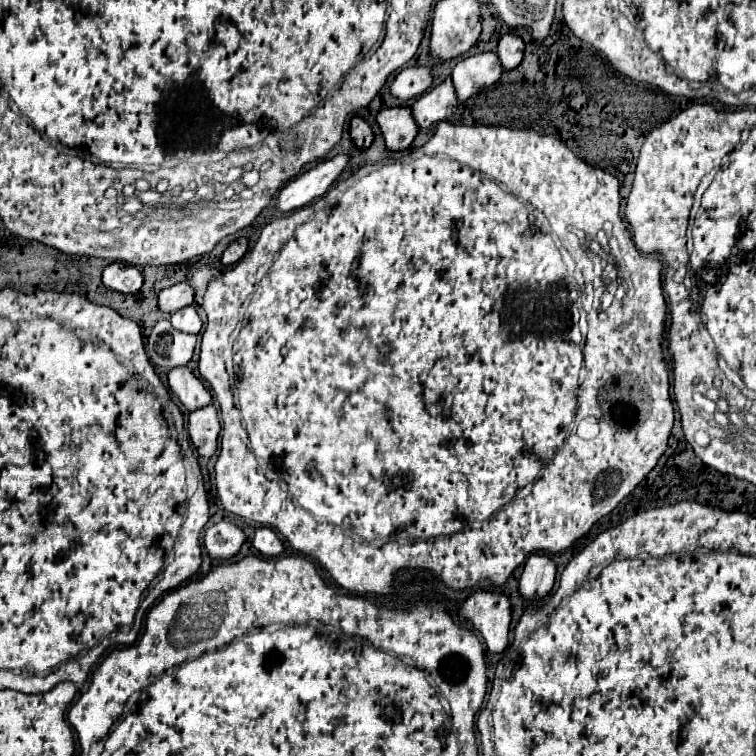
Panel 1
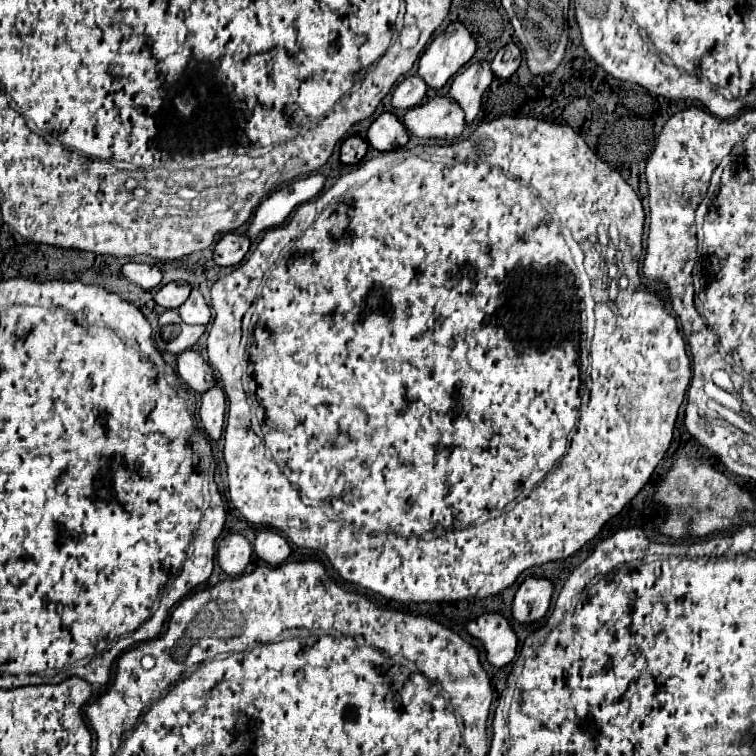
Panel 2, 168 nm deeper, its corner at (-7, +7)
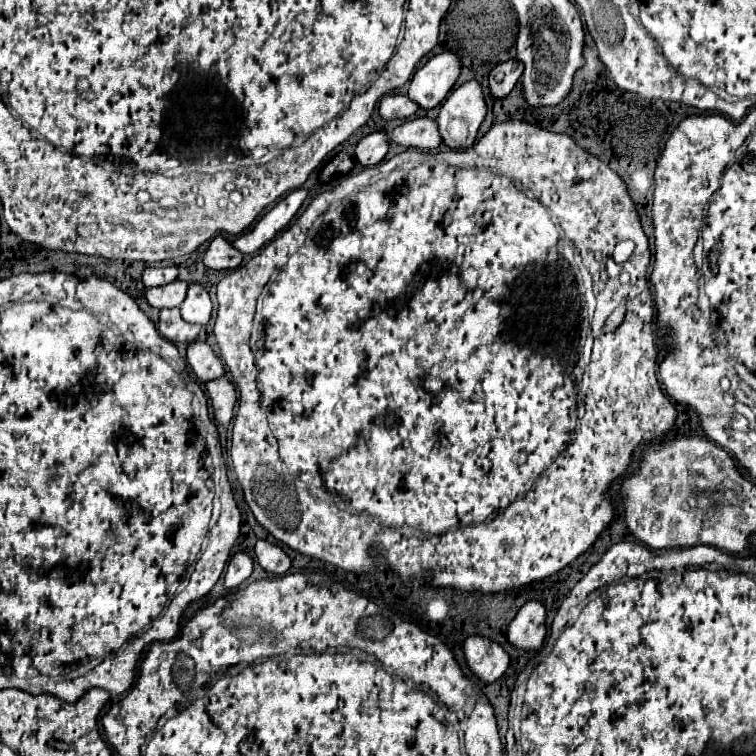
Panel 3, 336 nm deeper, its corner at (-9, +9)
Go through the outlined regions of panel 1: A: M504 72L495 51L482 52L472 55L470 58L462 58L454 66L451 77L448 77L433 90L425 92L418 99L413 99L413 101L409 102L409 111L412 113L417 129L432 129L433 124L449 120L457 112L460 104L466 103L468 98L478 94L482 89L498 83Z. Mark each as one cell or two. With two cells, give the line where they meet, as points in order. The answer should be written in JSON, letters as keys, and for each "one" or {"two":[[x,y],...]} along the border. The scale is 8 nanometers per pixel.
{"A":{"two":[[451,77],[452,88],[455,92],[456,101],[459,104]]}}

